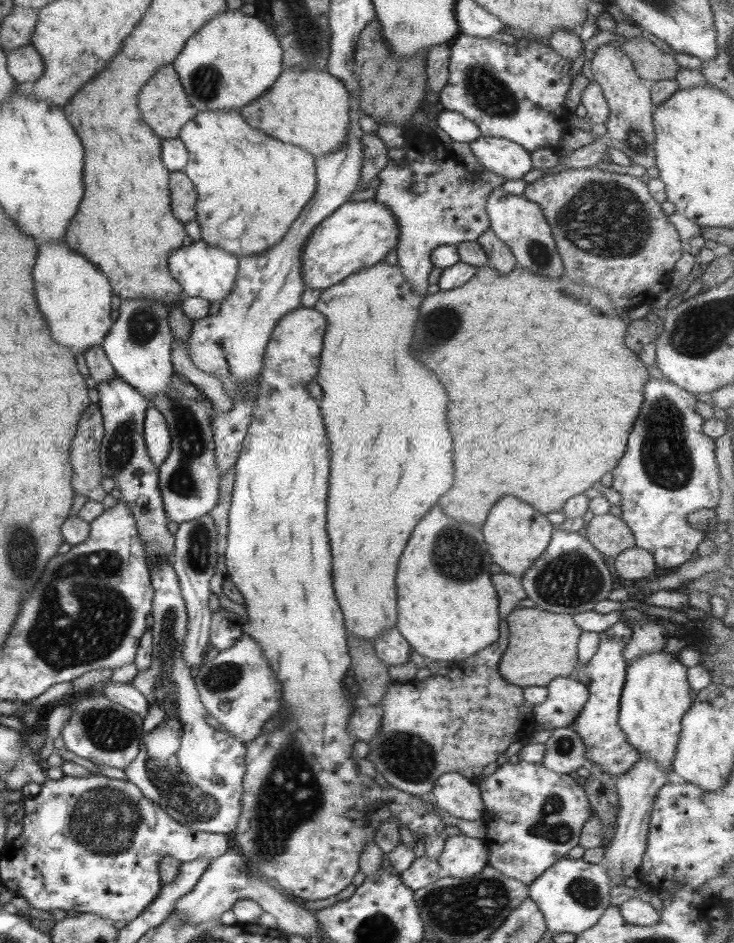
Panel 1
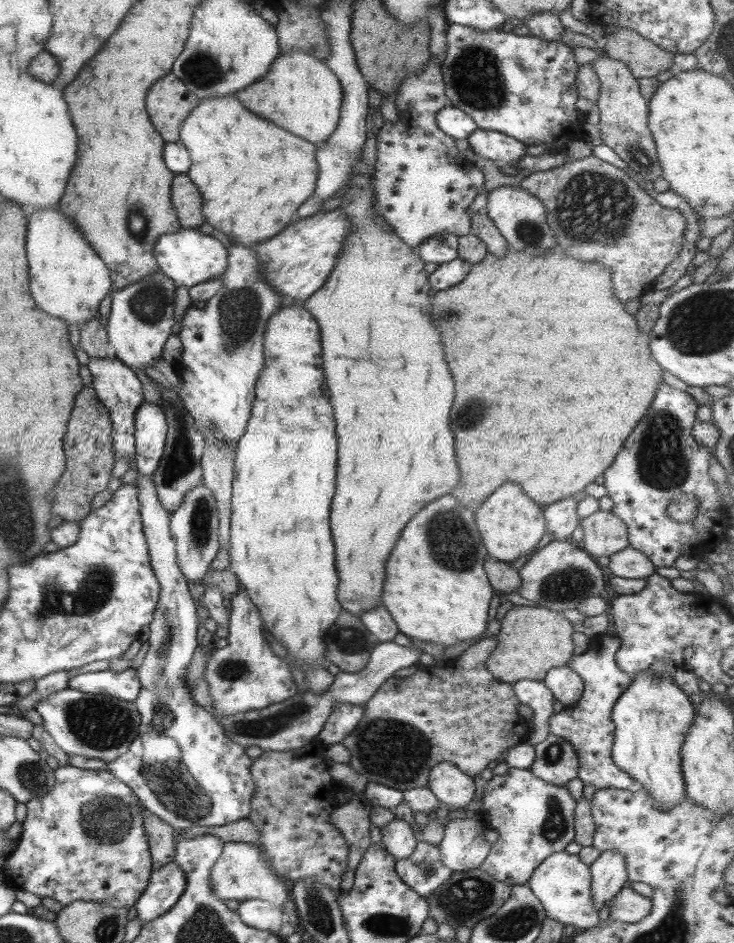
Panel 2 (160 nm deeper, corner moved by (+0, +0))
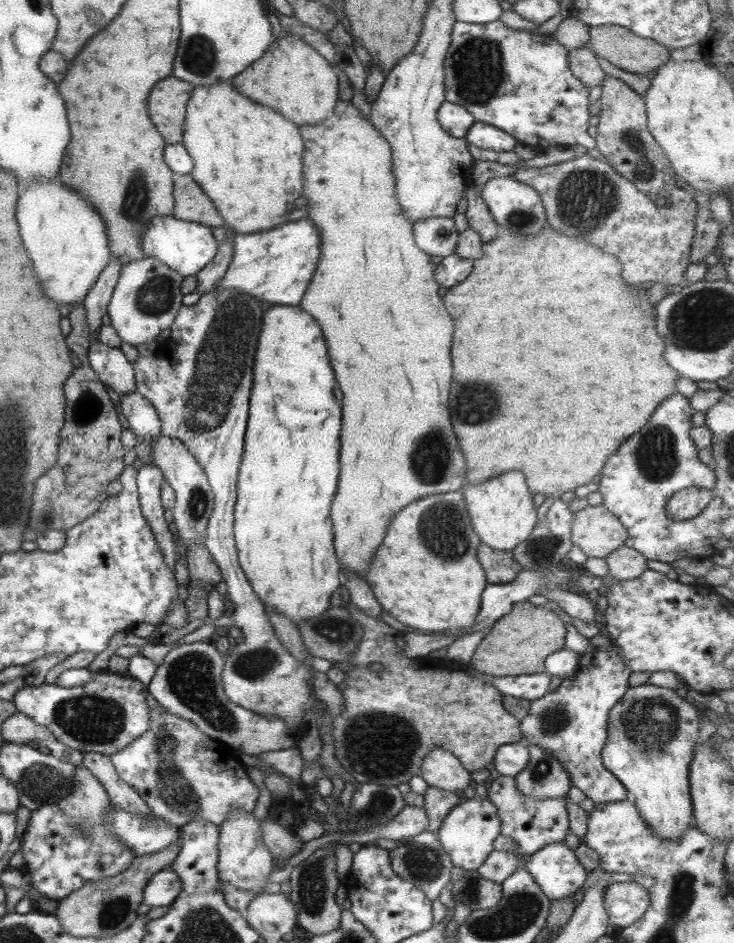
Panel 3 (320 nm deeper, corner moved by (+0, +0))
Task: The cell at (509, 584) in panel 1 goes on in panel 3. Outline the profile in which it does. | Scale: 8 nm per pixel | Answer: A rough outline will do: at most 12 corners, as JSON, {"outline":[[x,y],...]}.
{"outline":[[481,543],[476,557],[488,584],[507,584],[521,570],[511,551]]}

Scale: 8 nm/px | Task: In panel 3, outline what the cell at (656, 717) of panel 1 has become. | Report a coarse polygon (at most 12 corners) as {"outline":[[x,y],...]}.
{"outline":[[629,687],[600,759],[662,840],[693,825],[699,716]]}

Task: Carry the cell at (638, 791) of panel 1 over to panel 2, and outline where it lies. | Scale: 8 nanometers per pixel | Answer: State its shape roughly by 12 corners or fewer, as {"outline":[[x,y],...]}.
{"outline":[[606,850],[588,866],[594,912],[628,880],[624,858]]}

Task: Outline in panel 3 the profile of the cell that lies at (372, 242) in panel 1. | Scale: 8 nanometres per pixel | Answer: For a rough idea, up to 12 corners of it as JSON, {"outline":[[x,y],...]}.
{"outline":[[306,217],[232,234],[216,290],[299,304],[319,256]]}

